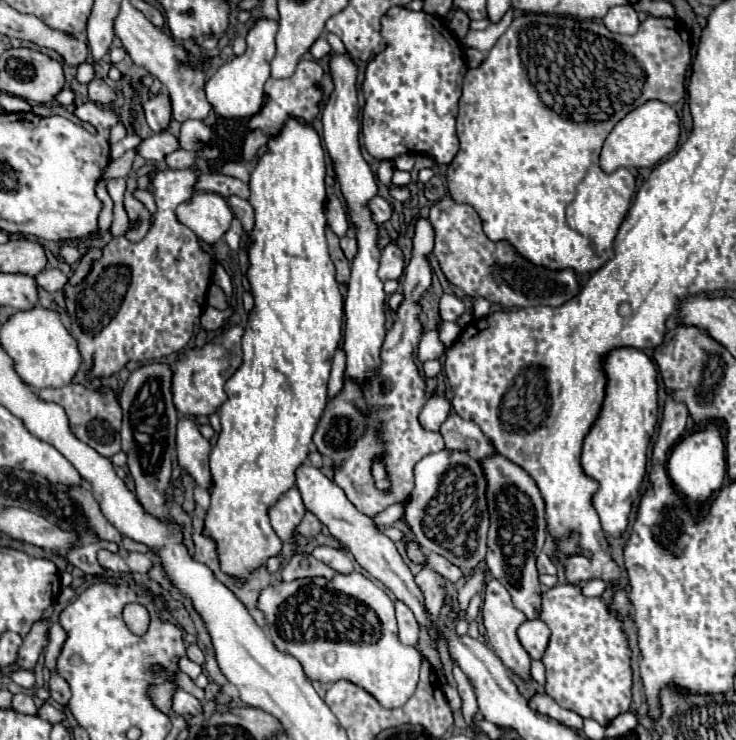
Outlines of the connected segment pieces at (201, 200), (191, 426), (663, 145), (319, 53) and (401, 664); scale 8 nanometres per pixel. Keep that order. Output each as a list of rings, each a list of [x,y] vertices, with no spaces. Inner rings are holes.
[[[194,192],[194,196],[186,202],[182,202],[178,208],[176,208],[176,216],[182,224],[186,224],[200,240],[204,240],[206,244],[214,244],[218,242],[224,232],[230,228],[230,222],[234,218],[226,198],[222,198],[220,194],[214,194],[214,192]]]
[[[182,416],[178,420],[176,454],[178,454],[178,464],[188,474],[192,474],[192,478],[202,488],[208,490],[210,486],[210,470],[208,470],[210,442],[200,434],[198,426],[188,416]]]
[[[650,100],[634,108],[614,126],[614,130],[608,134],[604,142],[600,166],[604,172],[614,172],[616,168],[650,168],[668,154],[672,154],[678,146],[678,140],[680,140],[680,118],[676,110],[660,100]]]
[[[320,36],[314,44],[312,44],[312,48],[310,48],[310,54],[316,58],[316,60],[320,60],[320,58],[324,58],[324,56],[328,56],[330,54],[330,46],[328,46],[328,42]]]
[[[360,572],[336,574],[332,580],[302,578],[294,582],[276,582],[260,594],[258,608],[264,614],[276,614],[276,648],[292,654],[310,680],[322,684],[348,680],[372,694],[384,708],[400,708],[414,694],[422,656],[416,648],[398,640],[392,598],[378,582]],[[370,612],[376,614],[378,620],[364,620],[364,614]]]

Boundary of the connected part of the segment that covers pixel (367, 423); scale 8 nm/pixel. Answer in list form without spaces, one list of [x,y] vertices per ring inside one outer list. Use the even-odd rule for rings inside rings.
[[[418,218],[414,226],[412,252],[410,262],[404,270],[404,302],[398,308],[398,316],[394,320],[394,328],[386,334],[382,346],[382,370],[376,374],[368,392],[360,392],[354,382],[344,382],[342,392],[326,404],[326,410],[318,422],[314,444],[318,452],[334,462],[334,480],[346,492],[348,500],[366,516],[374,516],[390,504],[402,502],[410,496],[414,488],[412,468],[426,454],[444,450],[444,440],[438,432],[426,432],[418,424],[418,414],[426,402],[424,396],[424,378],[420,378],[418,366],[412,358],[414,346],[422,336],[422,326],[418,322],[420,314],[420,298],[424,290],[430,286],[430,264],[428,254],[434,248],[434,226],[428,218]],[[384,424],[382,436],[376,434],[378,426]],[[388,454],[386,468],[392,478],[392,490],[388,494],[378,492],[374,488],[374,480],[370,474],[370,462],[374,456]]]

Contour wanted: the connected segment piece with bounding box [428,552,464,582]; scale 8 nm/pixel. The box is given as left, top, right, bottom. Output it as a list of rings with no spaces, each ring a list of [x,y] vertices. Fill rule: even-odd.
[[[428,554],[430,556],[430,566],[432,566],[432,570],[436,570],[444,580],[448,580],[448,582],[460,582],[462,578],[464,578],[464,574],[462,574],[462,570],[458,568],[458,566],[454,566],[454,564],[450,564],[446,558],[442,558],[442,556],[438,556],[438,554]]]

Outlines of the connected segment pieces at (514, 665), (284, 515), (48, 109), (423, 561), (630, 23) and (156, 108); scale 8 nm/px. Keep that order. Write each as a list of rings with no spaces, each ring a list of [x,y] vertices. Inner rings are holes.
[[[492,578],[486,582],[486,594],[484,594],[484,606],[482,606],[482,618],[484,618],[484,628],[486,628],[486,634],[488,634],[488,640],[490,640],[490,646],[494,648],[494,652],[498,654],[498,658],[504,662],[504,666],[512,668],[518,676],[522,676],[524,680],[530,680],[530,674],[528,674],[528,668],[530,668],[530,656],[528,652],[522,648],[522,644],[518,642],[518,636],[516,636],[516,630],[518,630],[518,624],[522,624],[522,620],[526,620],[524,612],[520,612],[512,598],[510,598],[510,592],[506,590],[506,586]]]
[[[292,488],[290,492],[286,492],[286,496],[282,496],[280,502],[270,510],[272,528],[282,542],[296,544],[296,538],[300,536],[296,528],[304,520],[304,514],[306,514],[306,506],[302,502],[298,488]]]
[[[32,104],[32,112],[34,112],[34,114],[38,114],[38,116],[52,116],[52,114],[60,114],[60,116],[66,116],[68,120],[72,120],[74,124],[78,124],[78,126],[82,126],[82,128],[86,128],[86,130],[94,132],[94,128],[92,128],[90,124],[86,124],[86,122],[78,120],[78,118],[72,114],[72,110],[68,110],[68,108],[64,108],[64,106],[46,106],[46,104]]]
[[[408,528],[408,532],[404,534],[404,540],[406,540],[406,554],[408,554],[408,558],[410,558],[414,564],[428,566],[428,556],[422,552],[422,548],[420,548],[420,544],[416,542],[416,536],[412,534],[410,528]]]
[[[614,6],[602,20],[612,32],[618,34],[634,34],[638,30],[638,14],[632,6]]]
[[[158,94],[152,96],[144,102],[144,116],[148,126],[154,132],[164,132],[170,126],[170,118],[172,118],[172,110],[170,110],[170,100],[168,94]]]

